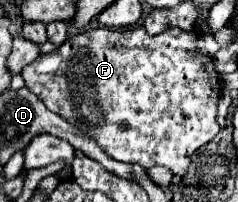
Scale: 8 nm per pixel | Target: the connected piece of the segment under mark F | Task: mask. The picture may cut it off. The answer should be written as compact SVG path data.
M144 25L124 29L92 27L64 41L58 53L62 59L58 71L52 75L40 75L34 63L22 69L26 87L36 93L52 113L76 125L90 139L96 139L116 161L140 163L146 169L162 165L174 175L186 175L192 153L220 131L216 111L222 87L208 55L204 67L204 53L198 49L198 33L194 29L180 31L178 27L170 27L160 35L148 35Z

